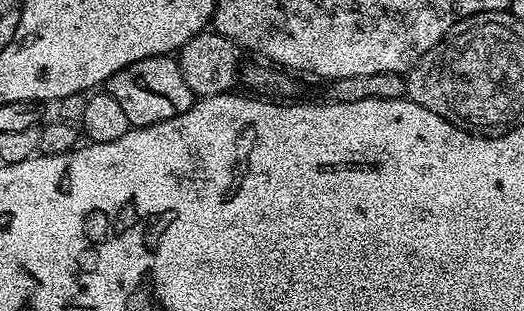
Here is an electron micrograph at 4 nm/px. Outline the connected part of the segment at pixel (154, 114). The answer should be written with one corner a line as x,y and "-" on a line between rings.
172,54
142,58
142,62
118,70
118,74
106,81
106,91
118,106
122,106
129,125
134,128
154,126
166,122
166,118
178,118
178,114
186,114
194,103
190,86
186,86
186,78
182,78
180,61

